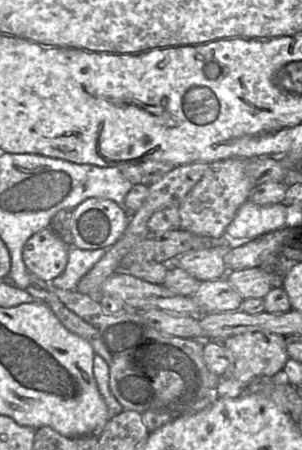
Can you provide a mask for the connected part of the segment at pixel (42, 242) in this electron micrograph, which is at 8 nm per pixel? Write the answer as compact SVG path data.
M47 227L26 241L22 259L31 274L49 282L64 271L69 248L69 245Z

